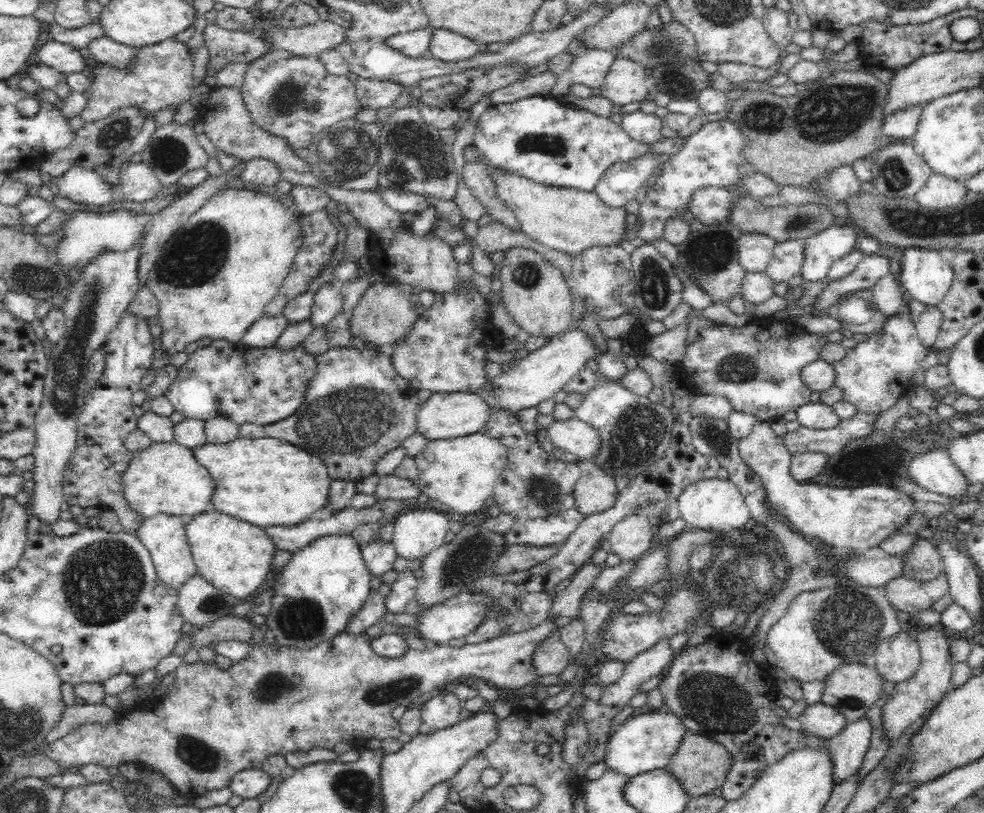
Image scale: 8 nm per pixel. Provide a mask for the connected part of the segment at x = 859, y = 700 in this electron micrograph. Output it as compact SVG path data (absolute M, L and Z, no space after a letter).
M870 663L838 666L827 677L820 702L839 710L848 723L854 722L881 698L883 679Z

